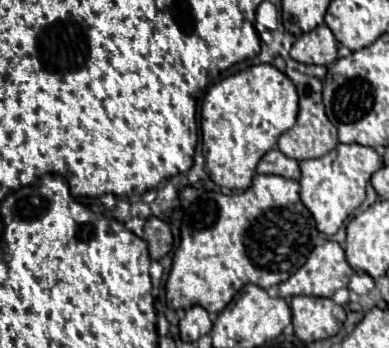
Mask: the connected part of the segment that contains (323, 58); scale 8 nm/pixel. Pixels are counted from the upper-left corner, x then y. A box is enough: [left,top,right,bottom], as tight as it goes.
[291,23,337,65]

